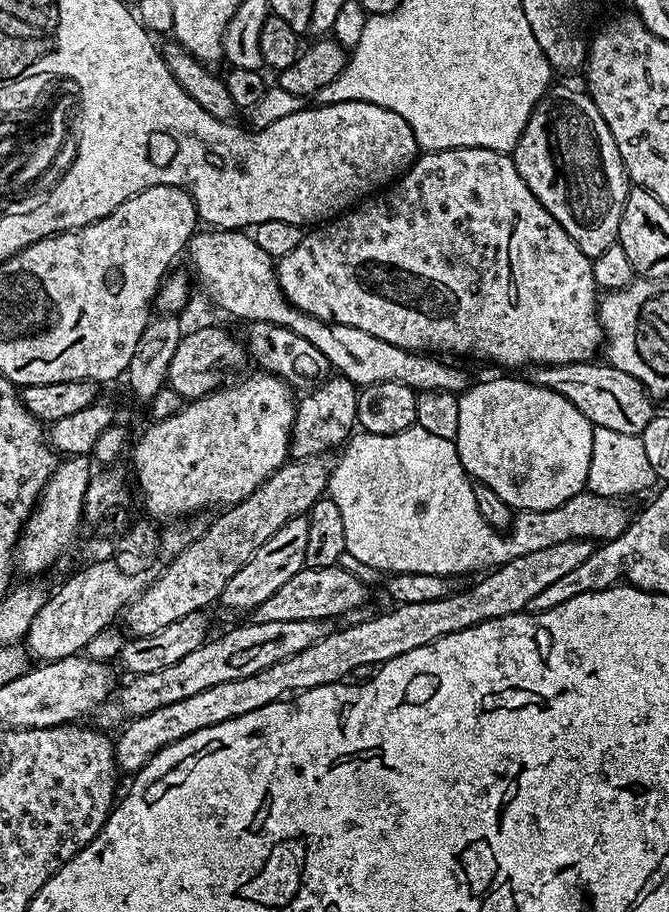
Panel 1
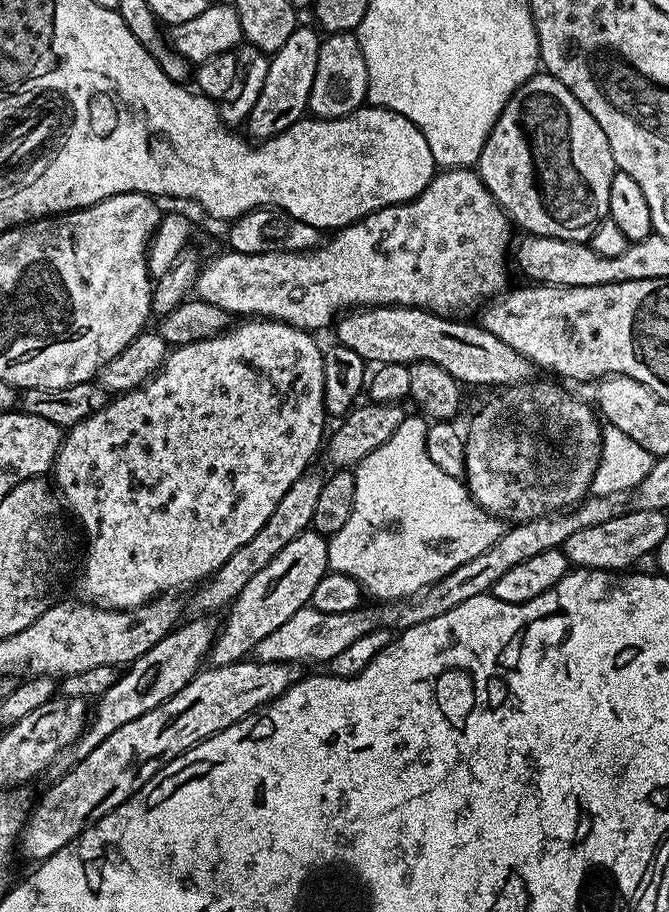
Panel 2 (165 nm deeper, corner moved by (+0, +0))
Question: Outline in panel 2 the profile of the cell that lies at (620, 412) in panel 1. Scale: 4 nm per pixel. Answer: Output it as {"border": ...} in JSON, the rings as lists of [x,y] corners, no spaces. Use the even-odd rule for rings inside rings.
{"border":[[[380,304],[376,308],[348,310],[335,321],[335,339],[372,366],[382,364],[417,364],[425,360],[442,366],[446,374],[459,380],[461,385],[493,384],[496,390],[527,384],[538,369],[518,350],[506,346],[502,338],[494,338],[490,330],[479,323],[463,324],[463,319],[437,316],[422,308],[407,308],[401,304]]]}

